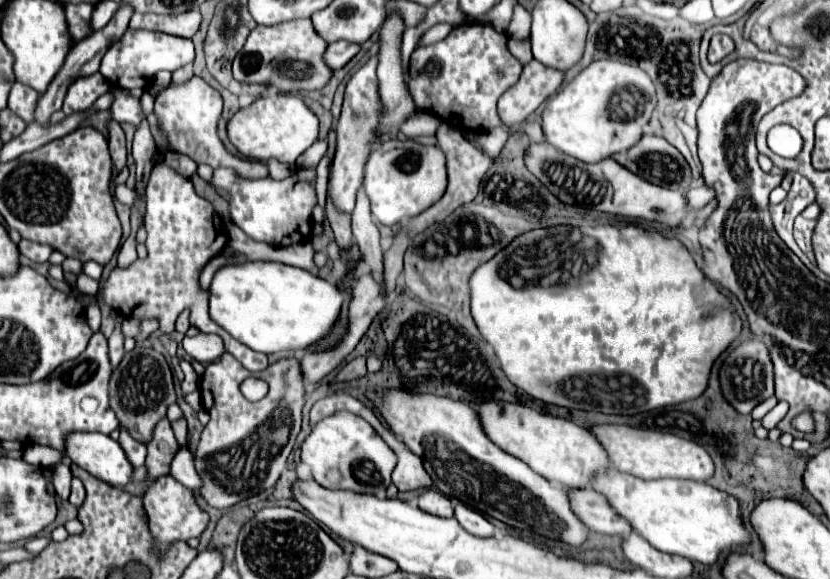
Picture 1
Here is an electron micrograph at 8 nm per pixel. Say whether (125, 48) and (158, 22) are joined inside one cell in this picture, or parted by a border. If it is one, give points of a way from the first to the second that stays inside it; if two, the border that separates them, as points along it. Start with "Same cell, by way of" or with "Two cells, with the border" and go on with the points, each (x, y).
Two cells, with the border (129, 27), (134, 29), (152, 30), (155, 32), (167, 33), (173, 36), (180, 36), (181, 38), (192, 39)

